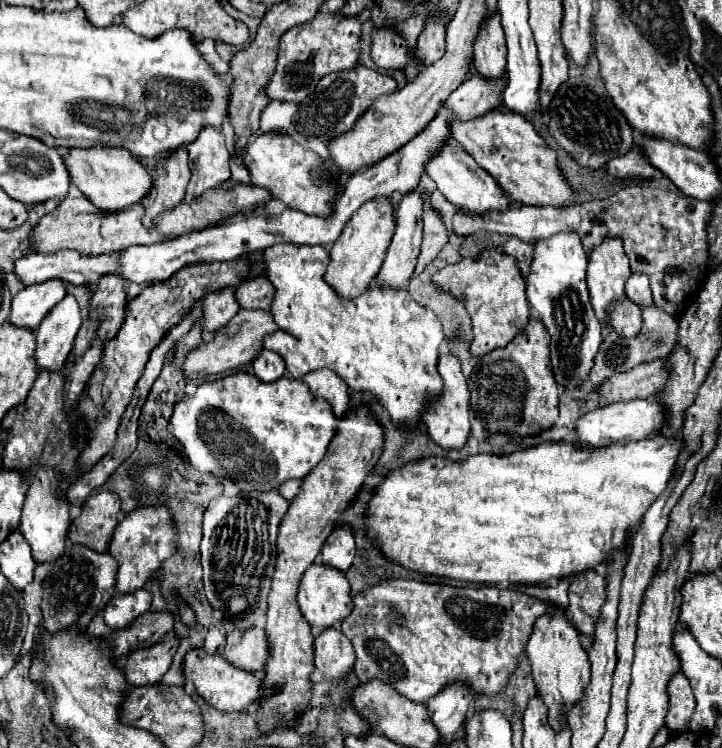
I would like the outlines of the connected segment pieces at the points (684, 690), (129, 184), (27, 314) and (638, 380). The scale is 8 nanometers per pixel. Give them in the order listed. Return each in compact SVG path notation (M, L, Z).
M673 674L673 678L667 684L667 694L669 710L665 716L665 724L675 732L683 732L687 730L687 718L691 718L691 710L695 710L693 690L687 678L683 678L683 674Z
M119 146L71 148L63 162L69 172L71 184L75 184L99 210L123 210L143 200L143 194L151 190L151 174L129 150Z
M51 280L45 284L25 286L11 302L9 324L17 328L35 330L47 316L47 312L63 300L63 296L65 296L63 282Z
M665 360L643 362L627 372L613 374L599 386L601 404L627 402L635 398L655 396L667 382L667 364Z

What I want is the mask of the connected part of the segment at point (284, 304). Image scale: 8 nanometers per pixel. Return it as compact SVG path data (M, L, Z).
M275 244L275 246L267 248L267 250L263 250L263 270L265 270L265 278L267 278L267 280L273 284L273 288L275 288L275 296L273 296L273 302L271 302L271 314L273 314L273 320L277 322L277 326L279 326L277 332L267 334L267 336L263 338L263 348L265 348L265 350L271 350L271 352L277 352L279 356L283 356L289 376L295 378L295 380L301 380L307 372L311 372L311 370L315 370L315 368L329 368L329 370L333 370L337 376L341 376L352 391L369 392L378 396L380 403L385 406L385 410L391 414L393 420L419 420L419 416L421 416L421 412L427 408L429 400L441 394L441 380L439 380L439 374L437 374L437 360L439 360L439 344L445 340L445 336L443 336L439 318L437 318L431 310L419 306L419 304L407 294L407 290L393 290L393 288L389 288L389 286L385 286L385 288L383 288L383 286L369 286L359 298L353 298L353 300L341 298L341 296L323 280L323 274L325 274L325 270L327 270L327 266L329 266L329 252L327 252L323 246Z

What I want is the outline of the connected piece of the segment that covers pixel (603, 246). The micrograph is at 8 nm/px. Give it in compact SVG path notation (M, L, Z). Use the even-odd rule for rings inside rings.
M607 236L603 242L591 250L587 266L587 288L591 304L597 318L609 332L605 308L611 300L625 296L625 280L629 270L629 258L623 250L623 240L619 236Z

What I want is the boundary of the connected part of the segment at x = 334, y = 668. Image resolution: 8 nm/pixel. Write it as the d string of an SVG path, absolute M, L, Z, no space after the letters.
M337 628L323 630L313 642L315 668L329 680L345 678L355 664L355 650Z

